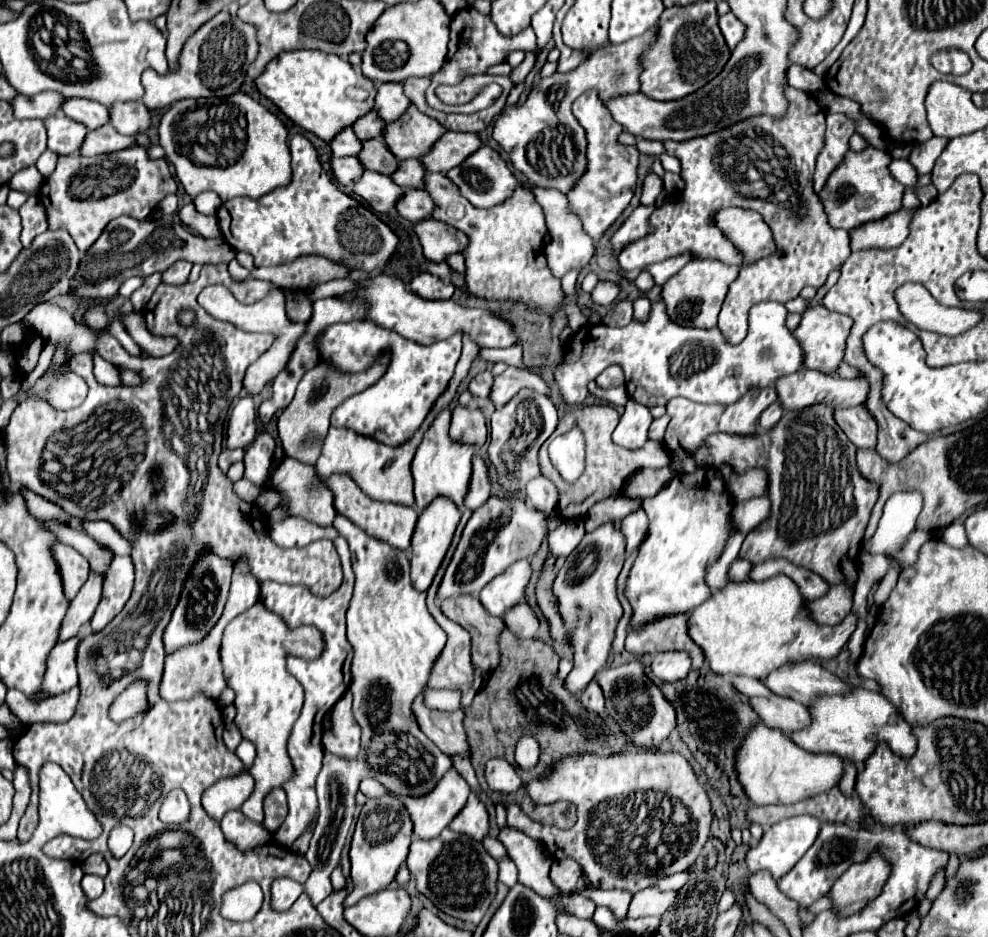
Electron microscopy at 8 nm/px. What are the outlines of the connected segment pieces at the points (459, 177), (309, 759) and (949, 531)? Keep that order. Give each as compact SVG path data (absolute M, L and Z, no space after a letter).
M480 146L476 152L472 152L460 166L446 172L446 176L458 186L458 190L478 208L490 208L500 202L504 202L516 188L518 180L508 170L506 162L498 156L496 150L490 146Z
M266 518L266 526L264 532L268 538L272 538L278 546L284 549L302 548L314 540L320 538L328 538L334 542L340 560L342 560L342 570L344 570L344 582L338 588L338 592L320 598L310 594L308 588L304 586L288 586L288 584L280 584L272 582L272 580L264 580L260 584L260 600L262 604L280 614L282 620L286 622L288 628L296 628L300 624L312 624L316 626L322 634L324 634L325 648L322 656L314 662L306 662L294 656L286 658L286 668L288 672L304 686L304 706L302 712L292 728L292 734L288 738L287 749L288 756L292 760L292 778L284 782L284 792L288 794L288 806L290 812L284 820L284 824L274 832L274 842L282 844L286 848L292 846L292 842L308 828L308 824L312 822L312 818L316 816L318 810L318 802L316 802L316 792L314 792L314 780L320 772L322 766L322 722L326 718L326 714L332 710L332 706L338 702L338 698L348 690L350 684L350 676L348 676L348 664L352 660L352 646L346 640L346 610L348 610L348 602L352 598L352 588L354 588L354 572L352 572L352 560L350 560L350 550L348 550L348 542L334 530L334 528L322 528L316 526L312 522L306 522L302 518L286 518L280 522L274 522L272 518Z
M955 521L944 528L941 539L954 548L962 548L968 544L966 540L966 531L960 521Z

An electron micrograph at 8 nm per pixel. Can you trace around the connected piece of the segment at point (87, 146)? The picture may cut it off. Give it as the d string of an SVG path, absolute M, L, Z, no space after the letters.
M104 124L86 134L80 152L82 152L82 156L110 154L110 152L118 152L118 150L132 146L132 142L134 142L132 136L124 136L124 134L116 132L110 124Z

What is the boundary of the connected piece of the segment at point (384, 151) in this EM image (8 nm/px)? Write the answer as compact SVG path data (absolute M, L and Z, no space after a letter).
M376 138L362 142L362 150L358 154L358 160L366 170L376 170L386 176L396 170L394 154L388 150L388 146L382 140L376 140Z

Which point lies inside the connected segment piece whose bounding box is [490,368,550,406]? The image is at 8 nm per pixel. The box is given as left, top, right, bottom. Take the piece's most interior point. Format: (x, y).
(506, 385)

